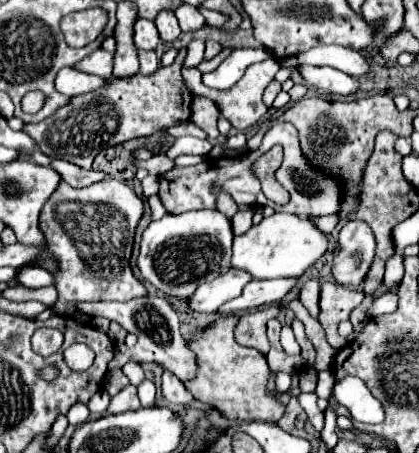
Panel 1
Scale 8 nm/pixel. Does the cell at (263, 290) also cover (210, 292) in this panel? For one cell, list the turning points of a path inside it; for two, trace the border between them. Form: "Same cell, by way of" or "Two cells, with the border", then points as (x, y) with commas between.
Two cells, with the border (216, 313), (224, 304), (232, 301), (235, 297), (239, 297), (247, 283), (250, 283), (254, 278)

